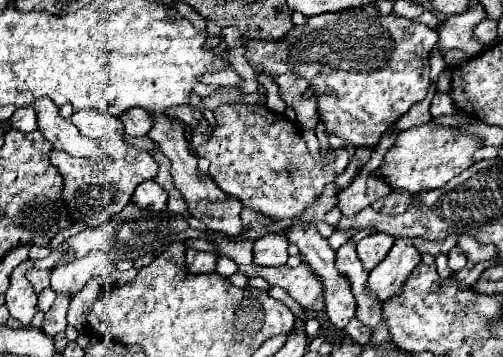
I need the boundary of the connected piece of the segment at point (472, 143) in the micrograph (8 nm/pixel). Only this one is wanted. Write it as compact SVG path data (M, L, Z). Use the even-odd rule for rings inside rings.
M426 123L402 131L396 137L392 149L384 155L382 165L376 169L376 175L388 181L390 189L406 189L416 195L420 189L438 189L446 185L452 177L460 175L464 169L472 165L472 155L480 149L482 143L470 135L456 133L454 127L442 127L436 123Z

